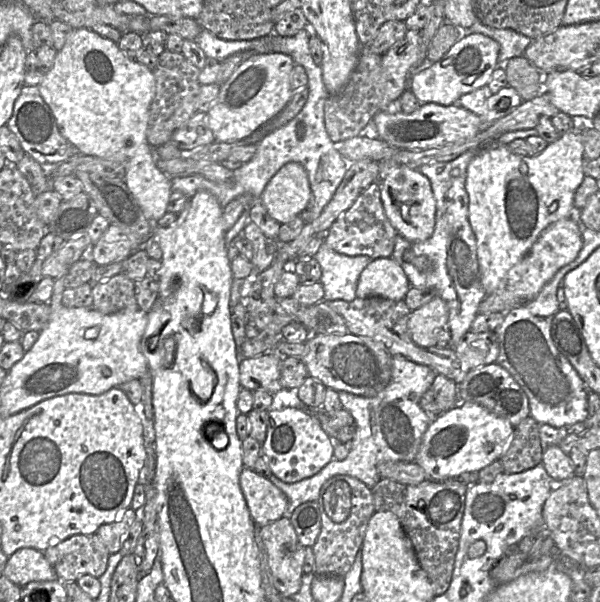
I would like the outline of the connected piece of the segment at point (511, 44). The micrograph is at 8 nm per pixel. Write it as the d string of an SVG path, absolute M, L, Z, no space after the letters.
M477 20L471 27L464 28L466 34L480 33L496 40L500 45L498 62L503 64L507 60L524 56L525 50L532 43L532 39L511 29L497 29L486 26Z

